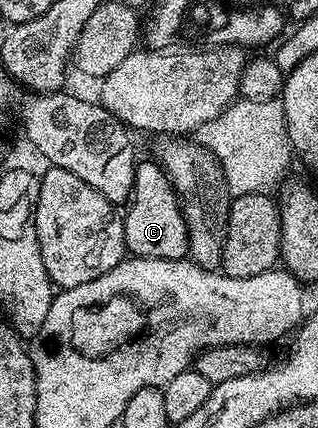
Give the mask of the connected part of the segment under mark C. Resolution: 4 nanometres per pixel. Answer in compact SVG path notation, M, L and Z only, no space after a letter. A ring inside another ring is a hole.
M139 162L134 169L134 191L122 220L127 252L140 259L185 259L189 256L190 246L178 194L157 162L149 162Z

